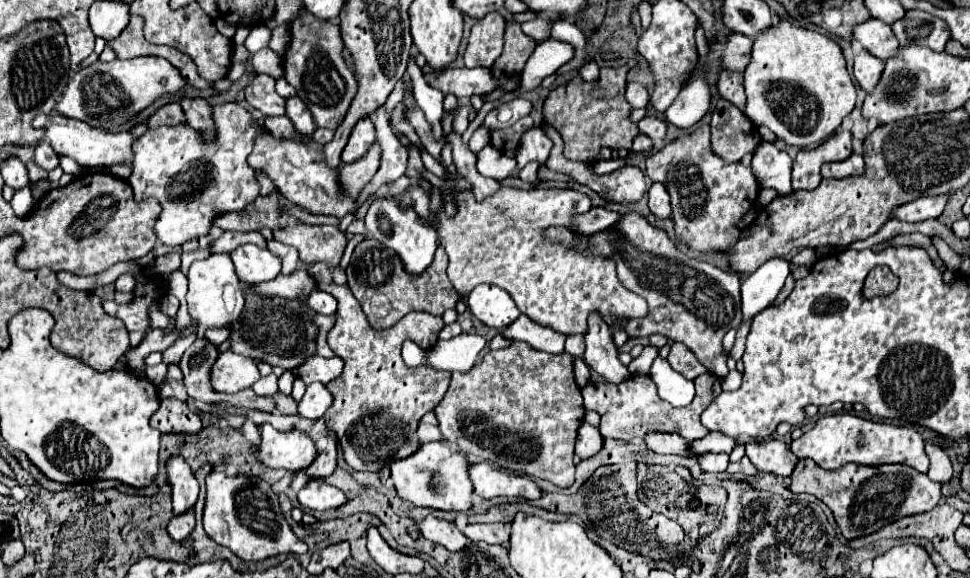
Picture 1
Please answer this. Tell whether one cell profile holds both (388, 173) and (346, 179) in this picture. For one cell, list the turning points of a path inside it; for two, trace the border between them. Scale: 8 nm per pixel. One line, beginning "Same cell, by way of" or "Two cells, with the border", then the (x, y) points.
Two cells, with the border (357, 198), (365, 185), (373, 179), (380, 169), (382, 149), (380, 142), (377, 140)

